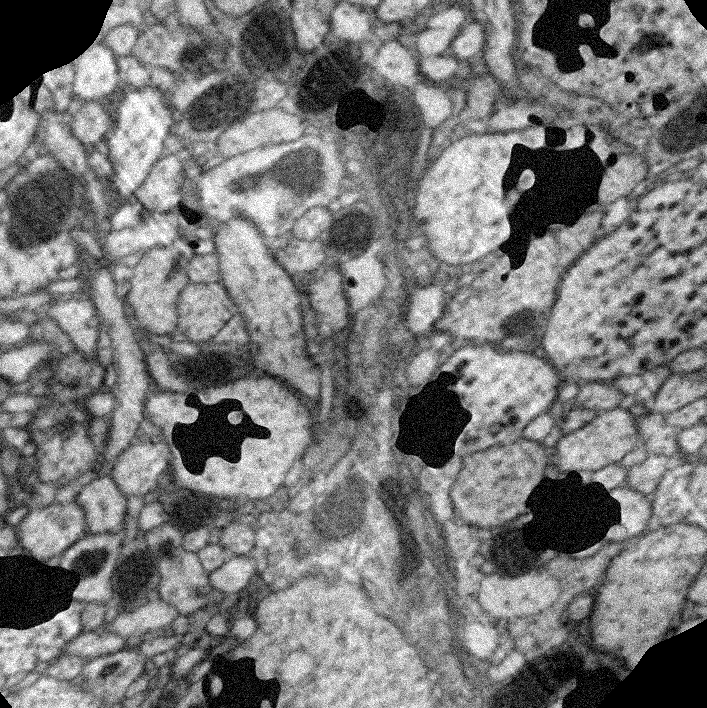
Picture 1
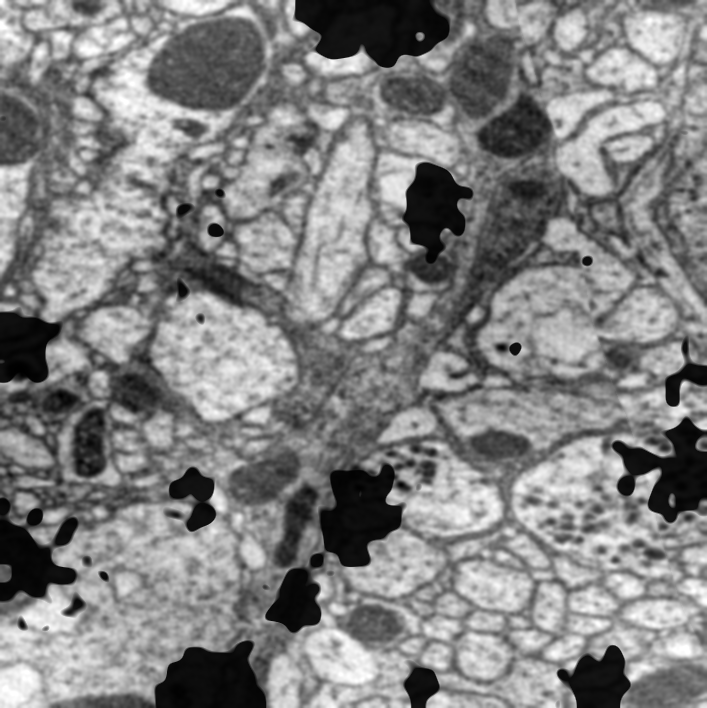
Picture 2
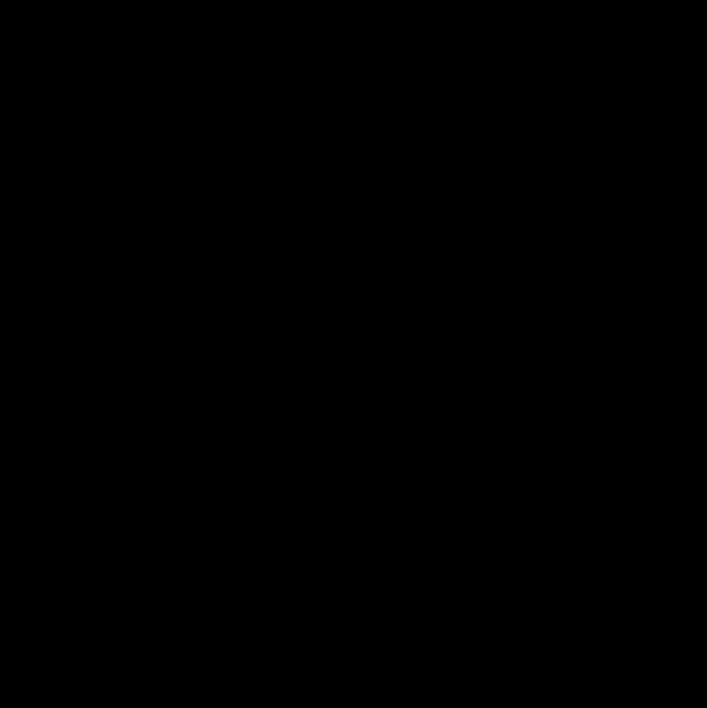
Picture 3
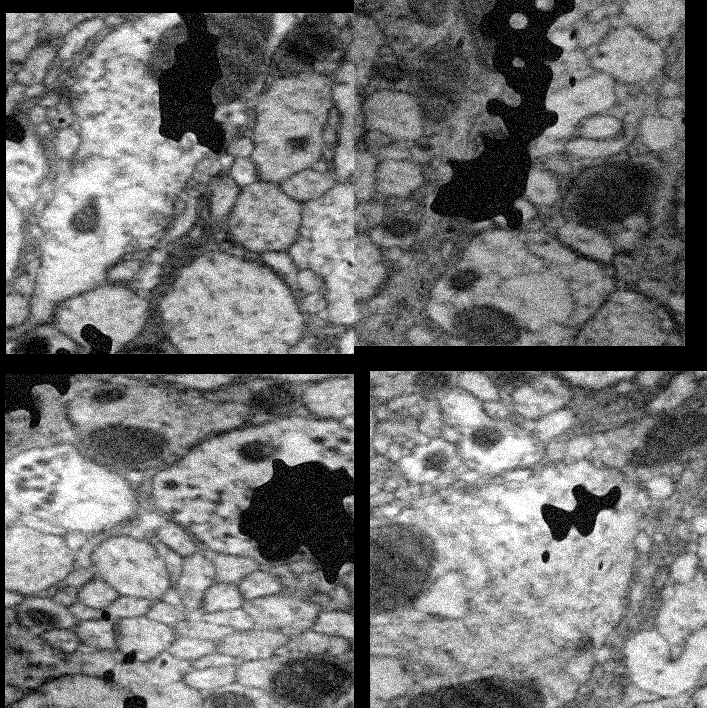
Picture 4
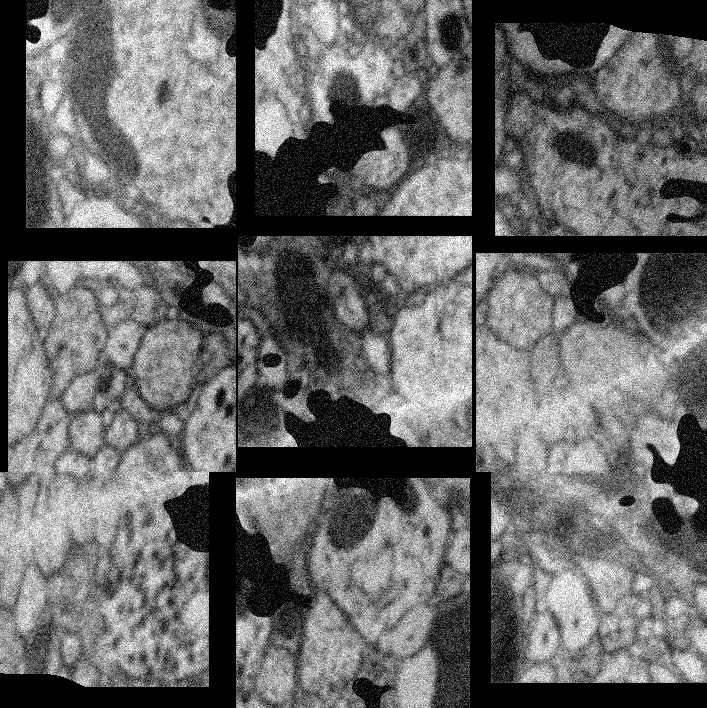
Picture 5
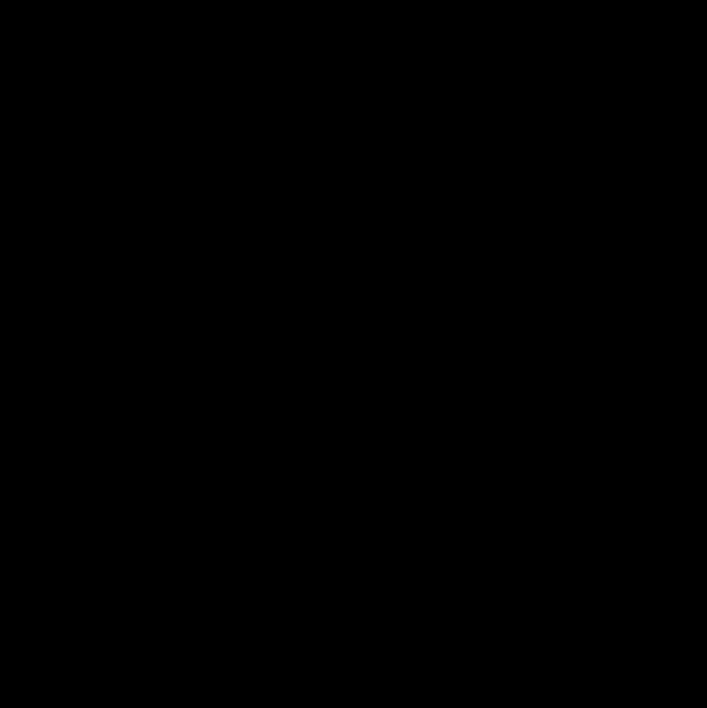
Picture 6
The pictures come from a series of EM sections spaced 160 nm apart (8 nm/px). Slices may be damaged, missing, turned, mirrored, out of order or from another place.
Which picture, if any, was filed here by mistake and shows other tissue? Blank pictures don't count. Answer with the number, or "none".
none

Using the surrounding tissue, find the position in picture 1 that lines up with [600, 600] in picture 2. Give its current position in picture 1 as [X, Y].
[682, 384]

